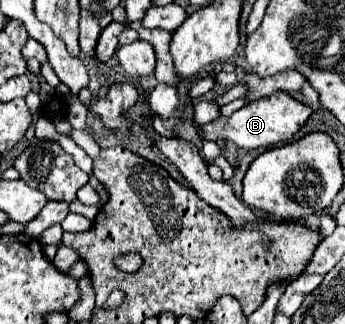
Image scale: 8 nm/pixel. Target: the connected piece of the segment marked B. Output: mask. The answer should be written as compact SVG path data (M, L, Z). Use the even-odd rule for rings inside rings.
M278 91L278 95L270 95L270 99L258 99L258 103L244 105L230 117L218 117L214 123L208 123L206 127L202 127L202 137L210 139L210 141L226 139L242 149L256 149L256 147L288 143L304 127L304 123L310 119L310 115L312 115L310 107L296 101L288 93Z

